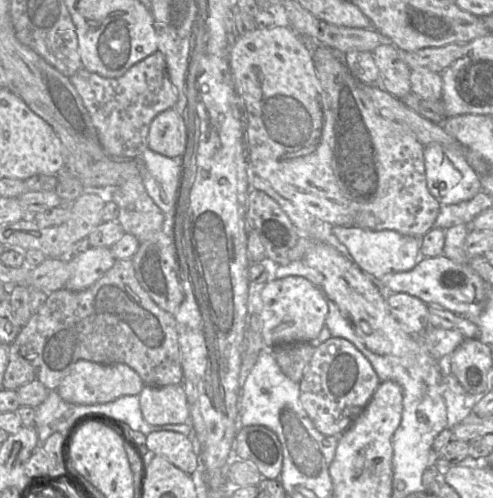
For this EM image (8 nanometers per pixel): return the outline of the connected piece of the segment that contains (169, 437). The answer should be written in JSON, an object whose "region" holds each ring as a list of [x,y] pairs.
{"region":[[[168,430],[151,432],[146,436],[146,446],[188,475],[198,467],[198,455],[192,442],[182,433]]]}

